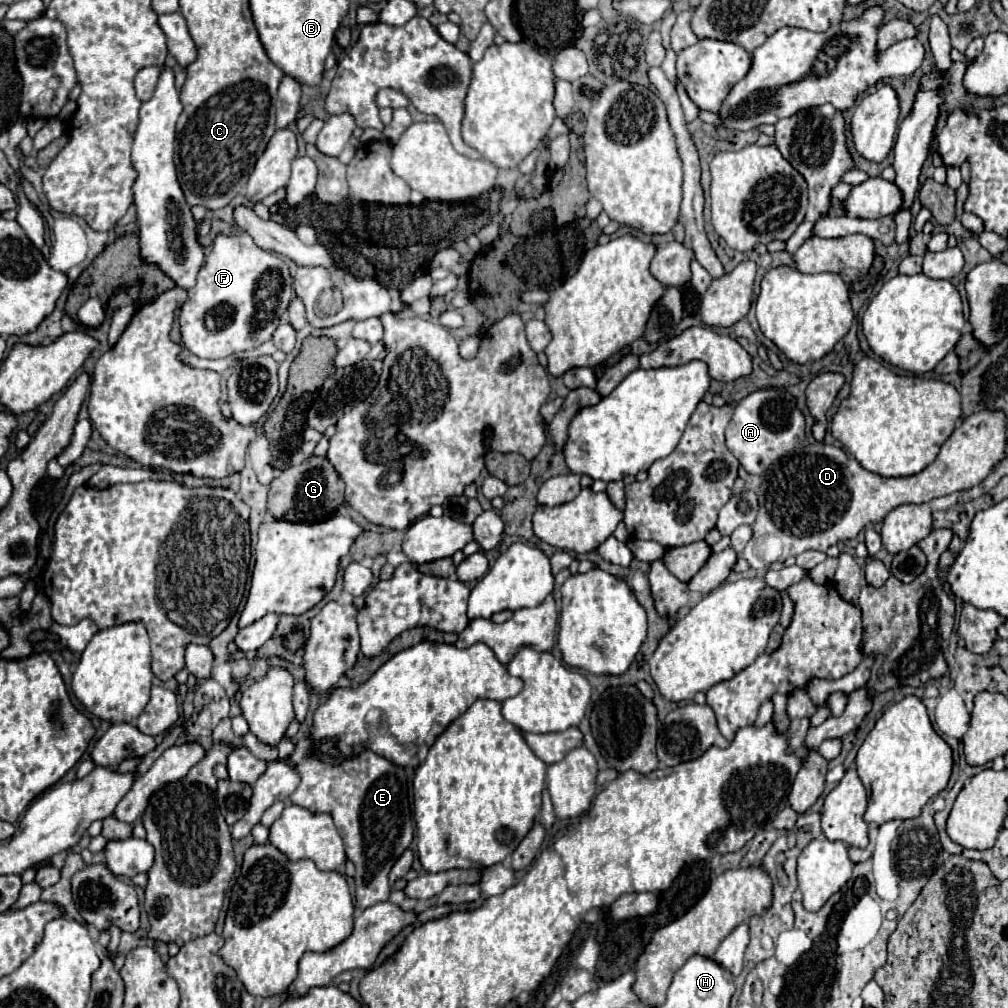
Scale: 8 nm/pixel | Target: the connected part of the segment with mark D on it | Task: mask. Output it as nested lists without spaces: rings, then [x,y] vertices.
[[[837,372],[819,374],[819,376],[815,376],[815,380],[809,382],[809,386],[805,390],[805,398],[807,398],[807,408],[809,408],[811,416],[815,418],[811,434],[817,440],[817,444],[803,446],[803,448],[797,448],[797,450],[785,454],[763,476],[763,482],[759,488],[759,514],[753,524],[753,536],[743,550],[743,558],[755,570],[769,568],[773,562],[785,562],[787,556],[799,556],[801,552],[807,552],[807,550],[825,552],[833,544],[857,538],[857,534],[867,524],[883,522],[883,518],[901,504],[923,504],[923,502],[931,502],[933,498],[951,494],[951,492],[969,490],[987,478],[987,474],[995,468],[995,464],[1001,460],[1001,456],[1005,452],[1005,416],[1001,416],[1001,412],[977,412],[969,418],[963,418],[965,422],[959,428],[955,428],[953,434],[943,442],[935,462],[929,464],[919,474],[905,476],[905,478],[883,478],[879,474],[873,474],[873,472],[865,470],[853,456],[847,456],[841,448],[823,444],[823,438],[827,434],[825,414],[831,408],[843,382],[845,382],[845,378]]]

